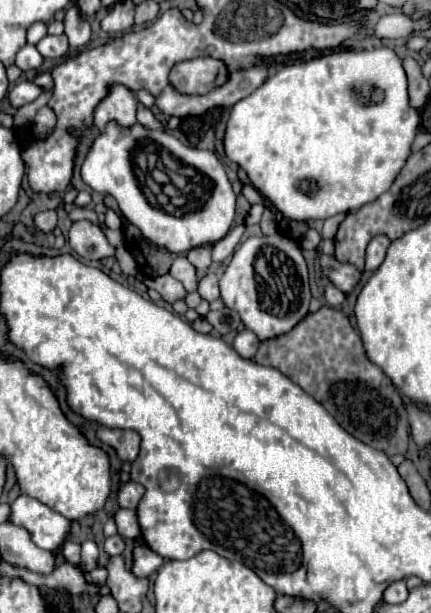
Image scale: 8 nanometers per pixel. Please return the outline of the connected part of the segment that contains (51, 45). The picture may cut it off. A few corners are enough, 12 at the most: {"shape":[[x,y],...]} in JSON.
{"shape":[[45,35],[37,51],[45,59],[59,59],[67,53],[65,35]]}

